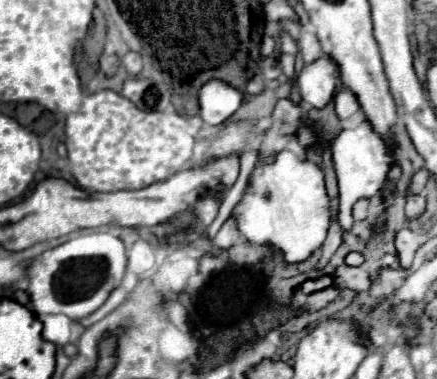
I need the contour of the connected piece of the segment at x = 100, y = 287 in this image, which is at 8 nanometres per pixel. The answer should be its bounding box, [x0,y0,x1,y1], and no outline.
[29,232,127,320]

